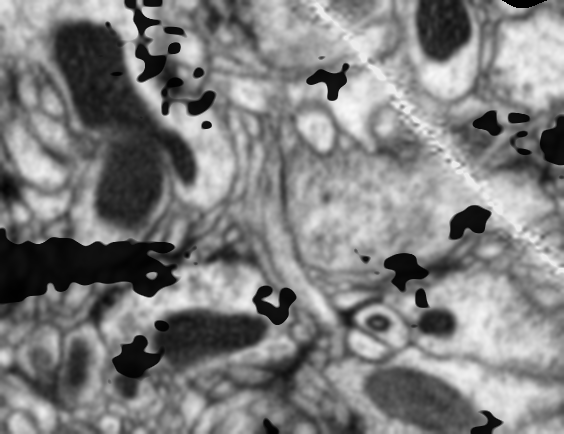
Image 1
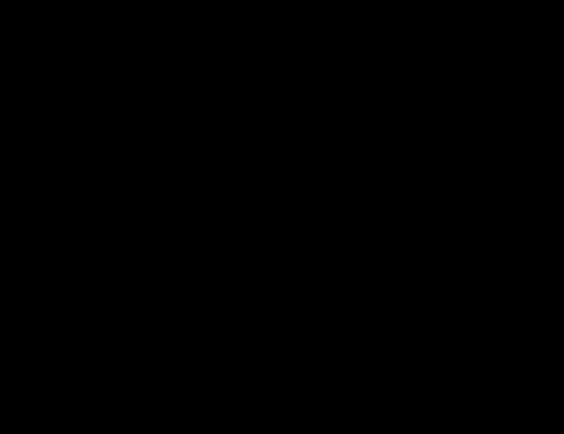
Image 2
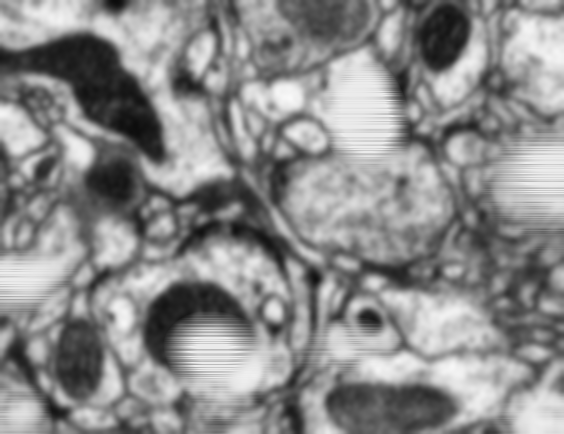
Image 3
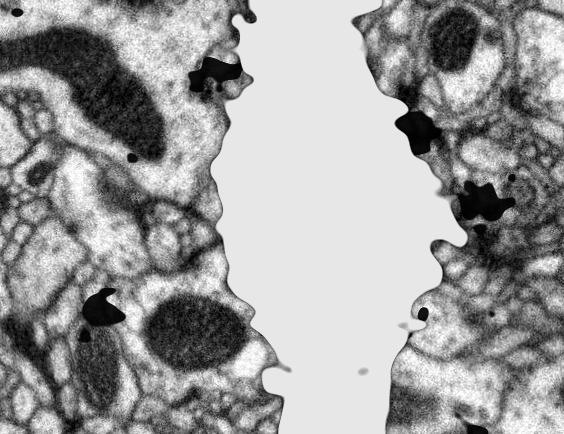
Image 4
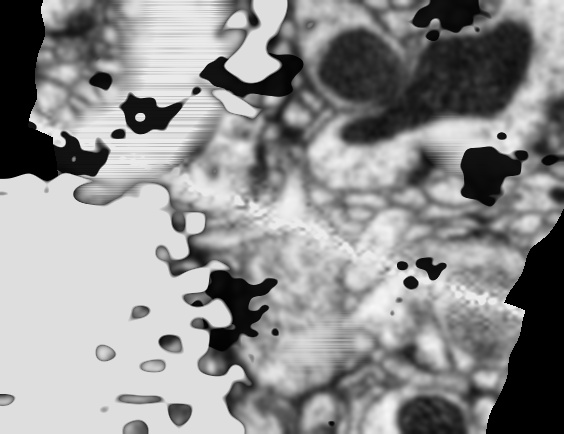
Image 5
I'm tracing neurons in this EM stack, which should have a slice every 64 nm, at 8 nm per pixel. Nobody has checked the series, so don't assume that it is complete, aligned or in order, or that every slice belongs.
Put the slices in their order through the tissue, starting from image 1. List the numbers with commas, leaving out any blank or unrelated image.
1, 5, 3, 4

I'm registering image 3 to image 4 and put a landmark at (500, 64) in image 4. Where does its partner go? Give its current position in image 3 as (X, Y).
(488, 62)

